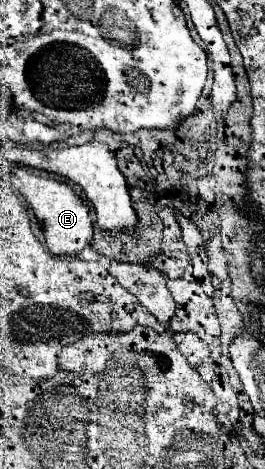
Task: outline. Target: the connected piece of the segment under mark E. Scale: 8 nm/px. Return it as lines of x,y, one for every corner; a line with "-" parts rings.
32,172
32,202
28,202
44,230
46,246
52,254
58,256
76,256
88,244
92,244
92,220
88,206
80,200
68,184
60,184
48,178
40,178

